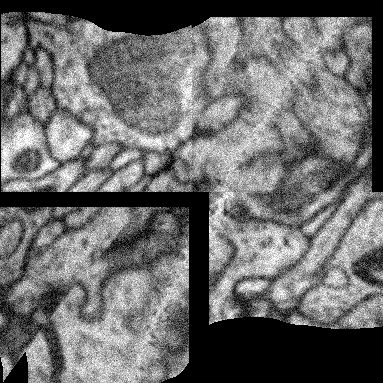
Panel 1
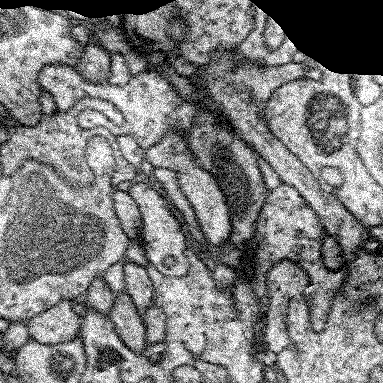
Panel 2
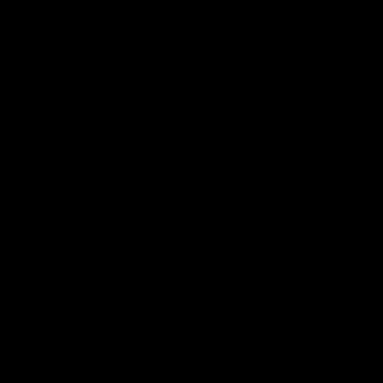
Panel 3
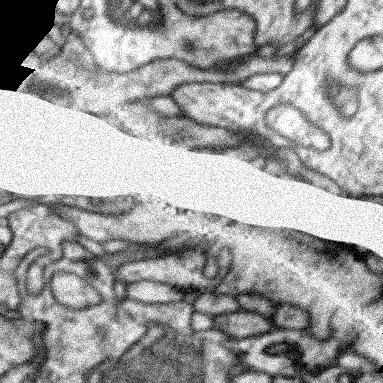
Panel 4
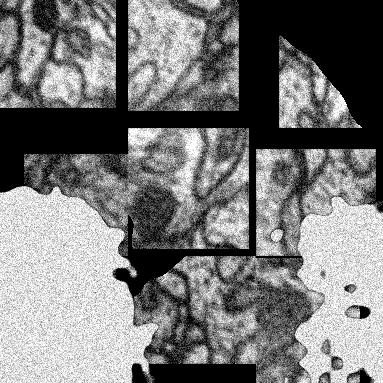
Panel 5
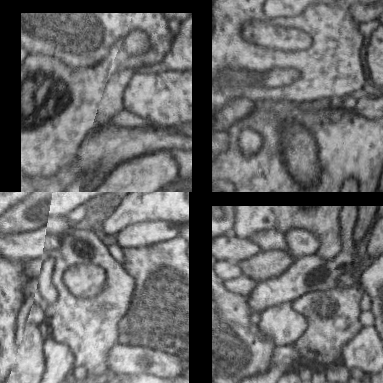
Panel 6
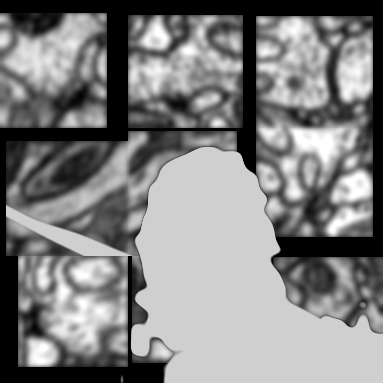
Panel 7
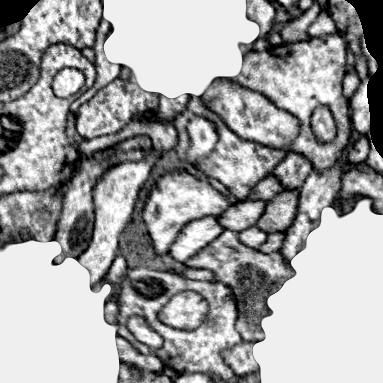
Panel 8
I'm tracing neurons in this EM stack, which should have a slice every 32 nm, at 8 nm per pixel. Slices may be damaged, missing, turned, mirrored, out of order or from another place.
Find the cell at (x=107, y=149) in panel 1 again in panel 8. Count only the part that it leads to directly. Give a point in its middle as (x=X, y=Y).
(x=275, y=240)

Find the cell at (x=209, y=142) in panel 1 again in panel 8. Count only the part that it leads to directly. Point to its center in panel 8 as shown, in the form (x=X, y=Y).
(x=179, y=198)

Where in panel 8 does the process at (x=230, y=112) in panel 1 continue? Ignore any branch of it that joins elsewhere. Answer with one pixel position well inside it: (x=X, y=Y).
(x=202, y=231)

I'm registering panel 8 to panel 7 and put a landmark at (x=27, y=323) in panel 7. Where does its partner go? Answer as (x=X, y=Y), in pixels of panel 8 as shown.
(x=168, y=374)

